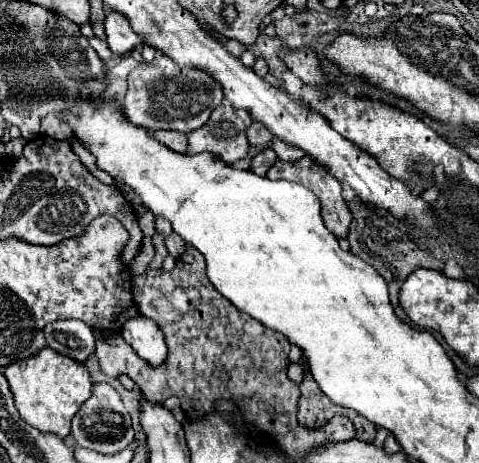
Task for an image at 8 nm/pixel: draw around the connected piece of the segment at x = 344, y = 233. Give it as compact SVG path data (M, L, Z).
M306 155L296 163L276 161L268 171L270 179L288 179L294 183L312 189L314 195L322 203L322 217L326 227L338 239L348 237L348 229L352 223L352 213L348 211L346 201L342 199L342 187L334 177L328 177L320 165L312 165L312 159Z

